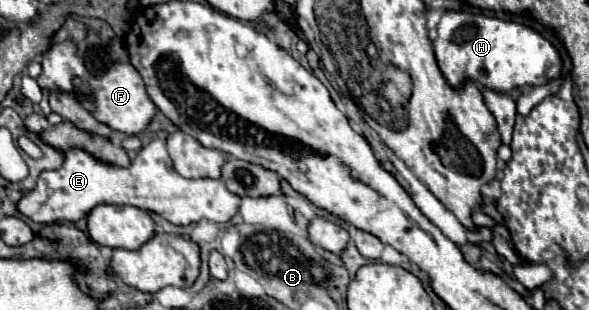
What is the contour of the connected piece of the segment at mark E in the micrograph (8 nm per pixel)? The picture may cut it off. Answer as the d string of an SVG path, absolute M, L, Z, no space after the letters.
M155 139L147 147L143 147L129 167L119 167L113 163L105 163L95 155L73 147L65 153L65 163L61 169L43 171L35 189L25 193L17 201L17 209L21 215L29 217L35 223L59 223L59 221L79 221L83 219L95 205L115 203L115 205L133 205L139 209L147 209L159 213L167 221L175 225L191 225L199 219L211 219L217 223L229 223L237 213L241 197L231 193L221 179L185 179L181 177L171 157L165 149L165 141Z

